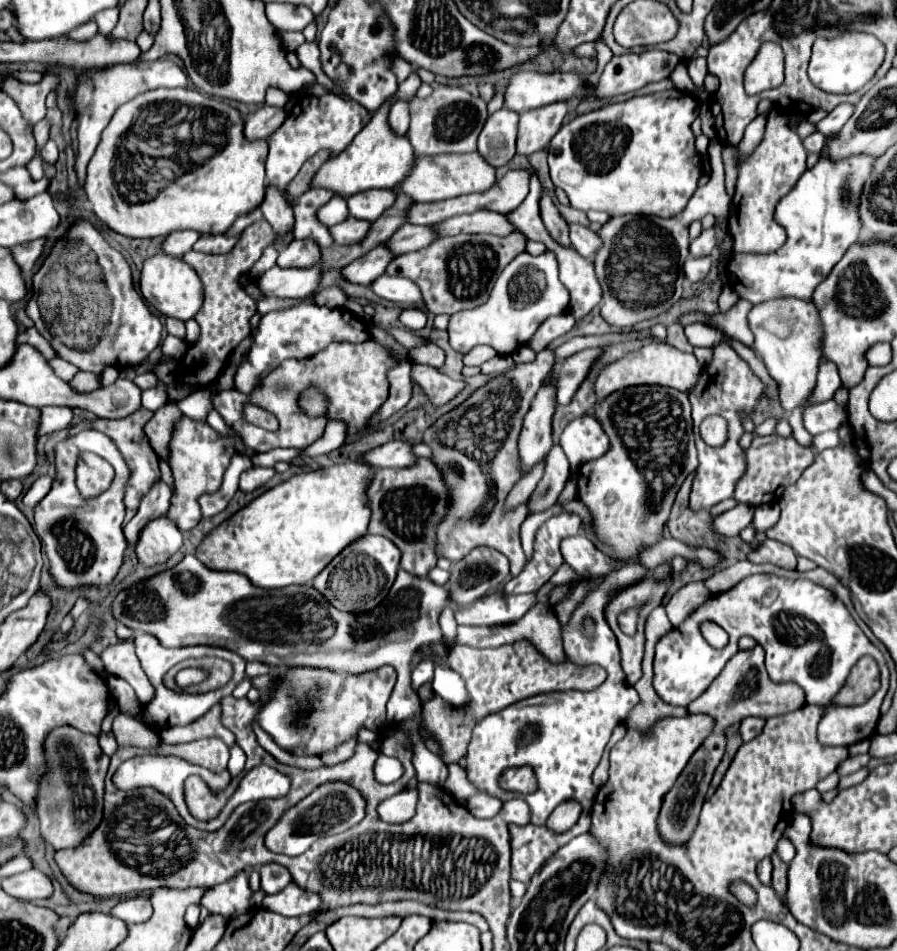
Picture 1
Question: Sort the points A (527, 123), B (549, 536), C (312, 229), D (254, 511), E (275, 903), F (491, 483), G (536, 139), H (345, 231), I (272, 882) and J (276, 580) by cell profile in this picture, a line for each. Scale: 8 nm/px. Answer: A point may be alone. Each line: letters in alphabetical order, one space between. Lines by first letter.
A G
B
C
D J
E
F
H
I

